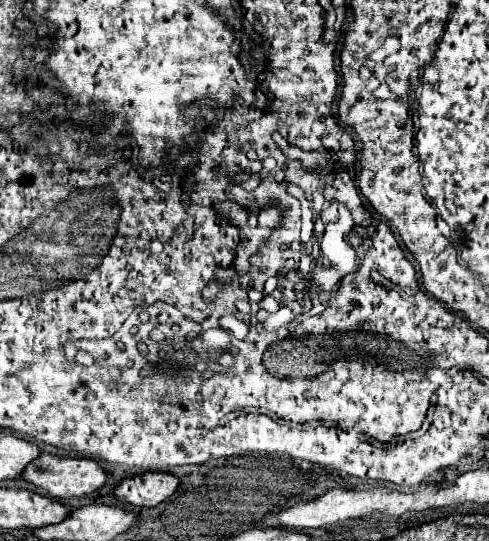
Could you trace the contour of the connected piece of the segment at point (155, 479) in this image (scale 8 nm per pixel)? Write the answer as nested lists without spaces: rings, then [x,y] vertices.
[[[143,473],[125,477],[115,487],[115,499],[127,505],[155,507],[165,501],[179,485],[179,479],[169,473]]]

